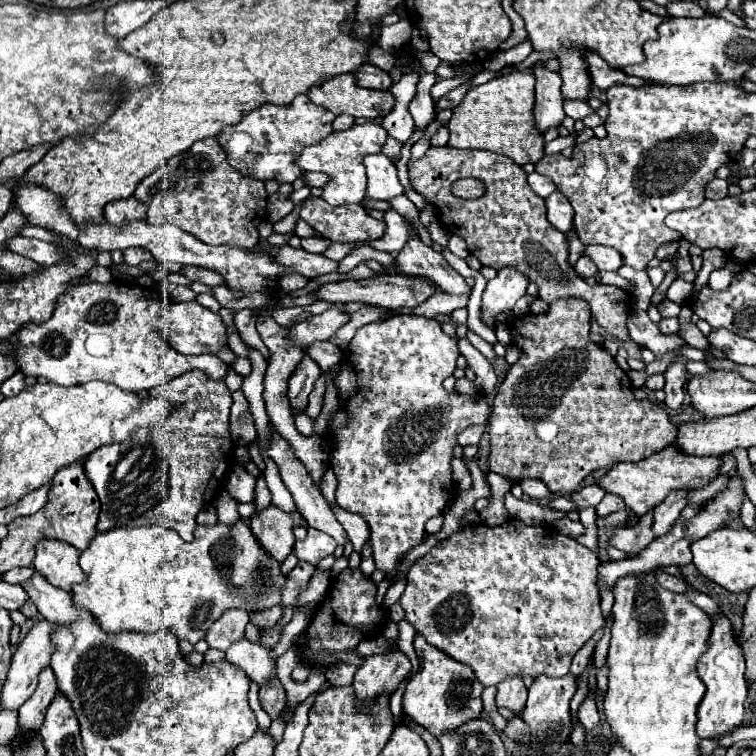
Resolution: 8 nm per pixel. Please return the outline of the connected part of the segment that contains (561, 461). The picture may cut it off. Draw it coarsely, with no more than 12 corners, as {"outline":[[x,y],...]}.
{"outline":[[584,300],[512,324],[490,470],[574,494],[676,440]]}

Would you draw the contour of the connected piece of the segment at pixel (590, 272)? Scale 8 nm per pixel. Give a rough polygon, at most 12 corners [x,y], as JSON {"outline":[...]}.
{"outline":[[586,256],[578,258],[574,270],[582,278],[596,276],[598,268]]}

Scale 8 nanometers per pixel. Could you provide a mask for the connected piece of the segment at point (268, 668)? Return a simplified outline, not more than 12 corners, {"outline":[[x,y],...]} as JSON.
{"outline":[[246,638],[226,650],[258,686],[276,678],[270,650]]}

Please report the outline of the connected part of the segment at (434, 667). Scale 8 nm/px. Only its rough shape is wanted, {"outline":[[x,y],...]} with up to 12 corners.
{"outline":[[414,636],[402,708],[434,736],[482,714],[466,664]]}

